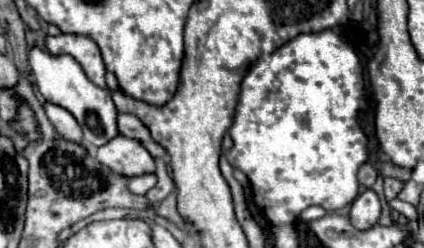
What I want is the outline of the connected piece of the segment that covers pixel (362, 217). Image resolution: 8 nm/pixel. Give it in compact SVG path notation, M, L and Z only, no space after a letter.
M365 190L351 204L349 220L357 230L367 230L373 228L379 222L379 218L381 218L381 202L373 190Z

